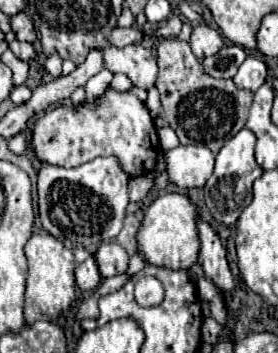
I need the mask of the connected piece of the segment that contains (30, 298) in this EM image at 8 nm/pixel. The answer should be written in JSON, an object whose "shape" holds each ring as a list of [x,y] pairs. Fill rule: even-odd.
{"shape":[[[33,234],[25,244],[25,256],[29,262],[29,278],[25,292],[25,320],[33,324],[37,320],[57,322],[59,314],[75,302],[75,258],[71,248],[53,238],[51,234]]]}

